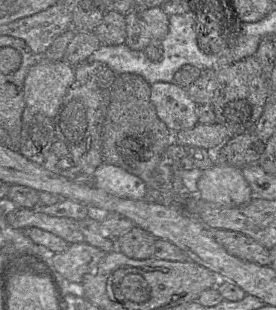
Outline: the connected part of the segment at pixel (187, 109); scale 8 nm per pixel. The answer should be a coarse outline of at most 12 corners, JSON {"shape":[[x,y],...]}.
{"shape":[[174,82],[151,85],[156,114],[173,134],[198,124],[197,104]]}

